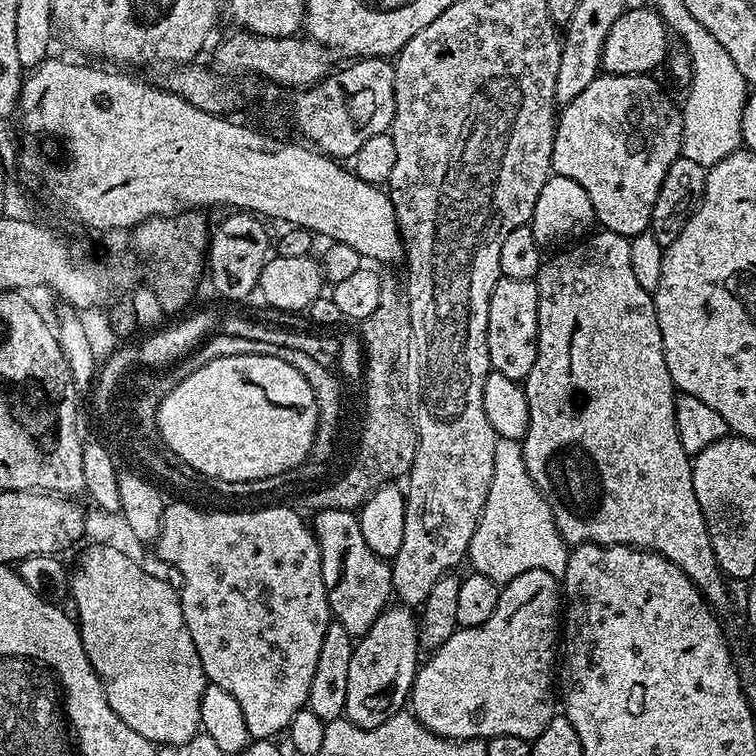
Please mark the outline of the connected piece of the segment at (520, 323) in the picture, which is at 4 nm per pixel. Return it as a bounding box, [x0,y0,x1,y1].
[488,278,538,381]

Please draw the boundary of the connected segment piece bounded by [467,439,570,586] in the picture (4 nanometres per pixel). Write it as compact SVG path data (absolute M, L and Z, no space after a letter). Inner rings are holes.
M497 439L494 446L494 478L490 482L486 506L474 530L474 538L470 538L468 547L467 559L470 564L472 560L471 567L501 586L518 578L518 574L526 574L526 570L546 570L554 577L563 578L566 574L569 551L569 545L564 543L562 534L554 522L552 507L548 505L526 470L521 441Z

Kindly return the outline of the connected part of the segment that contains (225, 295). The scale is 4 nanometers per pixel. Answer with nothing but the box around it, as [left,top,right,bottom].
[206,210,270,300]

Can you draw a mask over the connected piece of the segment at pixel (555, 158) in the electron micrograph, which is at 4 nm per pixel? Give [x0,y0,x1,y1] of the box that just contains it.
[552,74,684,238]

